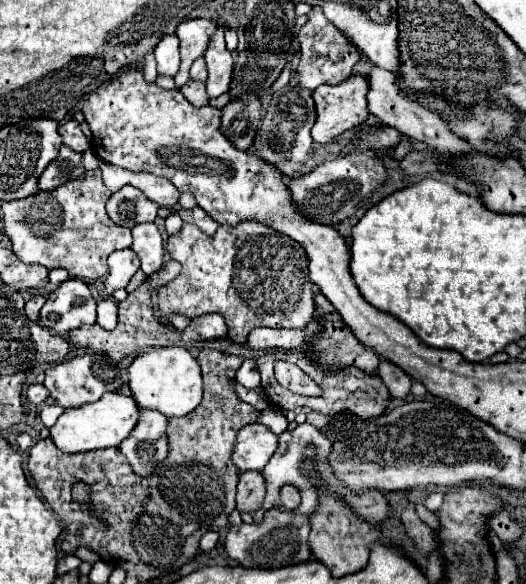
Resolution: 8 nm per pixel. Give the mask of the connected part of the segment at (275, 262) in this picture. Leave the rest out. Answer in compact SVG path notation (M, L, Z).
M242 221L234 227L222 225L214 235L204 235L196 225L184 223L182 231L168 239L166 251L182 265L182 273L158 289L158 307L162 315L182 313L194 319L204 313L220 313L234 343L246 343L248 333L254 327L300 329L314 317L308 255L300 243L272 227L266 227L258 221Z

